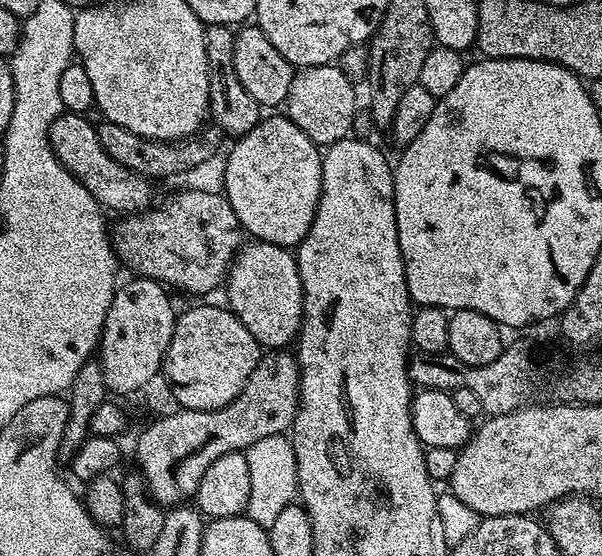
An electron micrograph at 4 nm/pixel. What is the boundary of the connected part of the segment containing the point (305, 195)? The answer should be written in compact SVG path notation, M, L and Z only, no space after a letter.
M283 114L261 118L250 133L239 136L224 163L222 193L230 201L241 228L253 240L289 249L306 237L318 209L322 189L321 148Z

